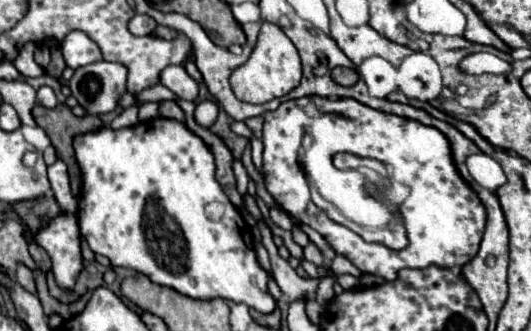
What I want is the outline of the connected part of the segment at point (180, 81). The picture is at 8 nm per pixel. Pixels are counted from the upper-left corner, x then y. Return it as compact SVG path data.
M171 66L165 68L159 76L159 82L167 86L171 92L175 92L183 100L195 100L199 92L199 84L185 72L183 66Z

